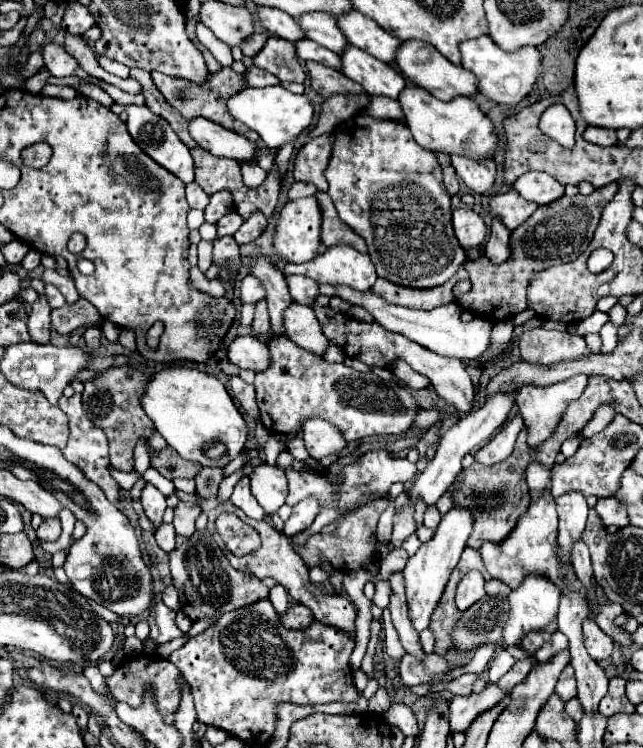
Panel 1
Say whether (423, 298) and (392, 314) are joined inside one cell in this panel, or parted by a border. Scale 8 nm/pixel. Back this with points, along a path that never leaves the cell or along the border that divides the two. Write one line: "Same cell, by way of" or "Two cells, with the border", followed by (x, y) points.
Two cells, with the border (371, 290), (392, 305), (409, 307), (410, 309), (432, 310), (455, 300)

